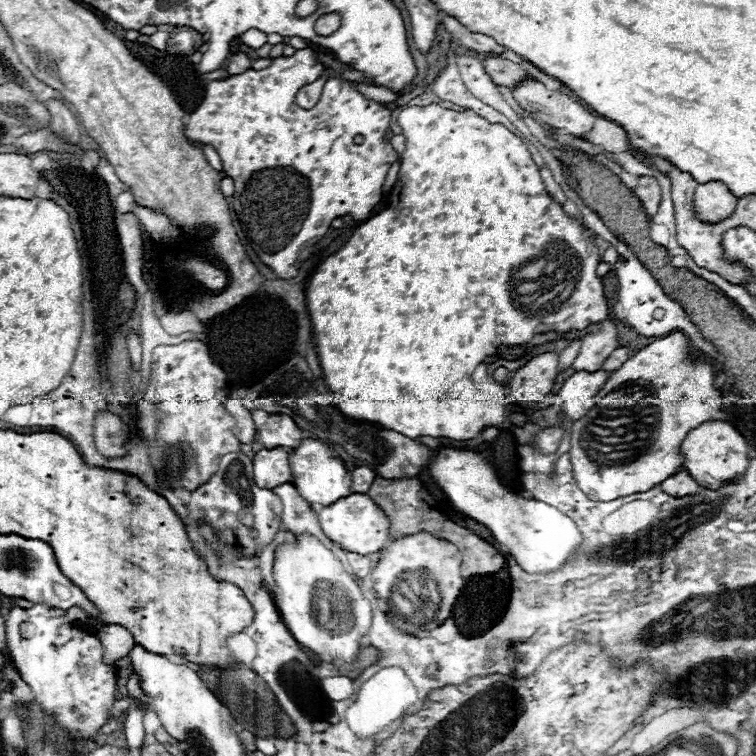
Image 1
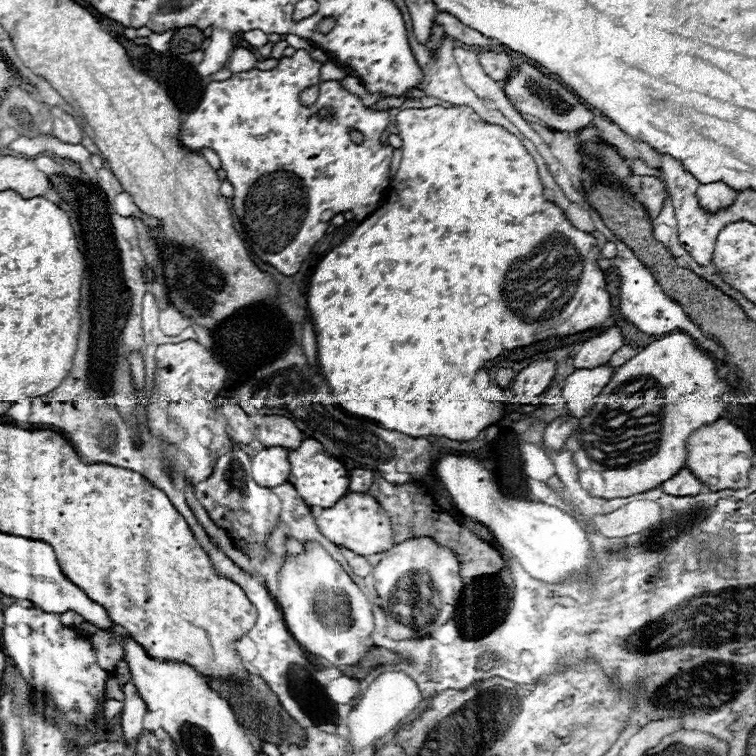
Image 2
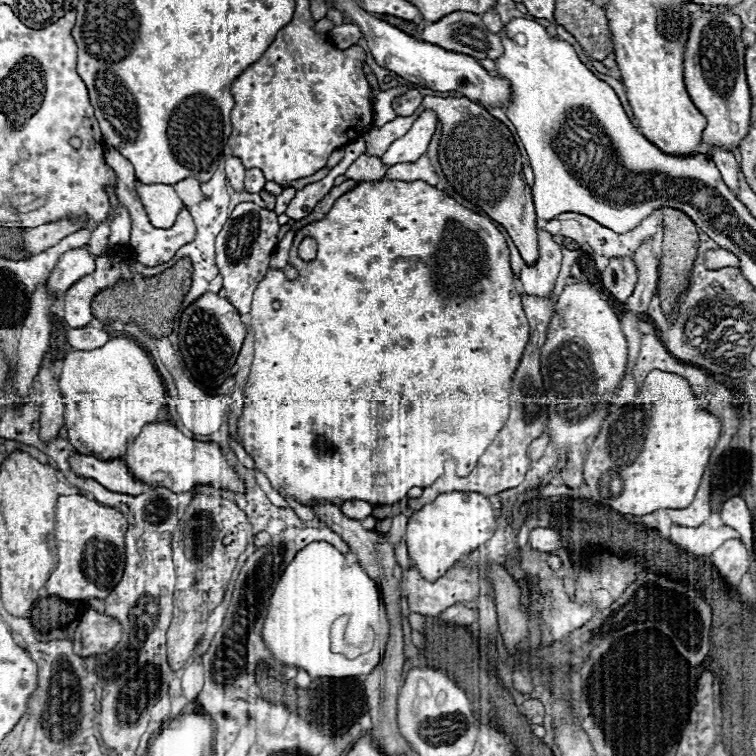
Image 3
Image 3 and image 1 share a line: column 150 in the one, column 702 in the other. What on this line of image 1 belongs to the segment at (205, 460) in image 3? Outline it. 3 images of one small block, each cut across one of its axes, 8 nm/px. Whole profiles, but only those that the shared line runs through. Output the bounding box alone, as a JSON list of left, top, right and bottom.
[682,420,748,488]

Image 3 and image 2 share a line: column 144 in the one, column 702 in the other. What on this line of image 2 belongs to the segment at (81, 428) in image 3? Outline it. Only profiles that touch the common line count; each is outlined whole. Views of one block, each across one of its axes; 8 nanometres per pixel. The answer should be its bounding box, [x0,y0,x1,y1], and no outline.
[574,332,738,500]

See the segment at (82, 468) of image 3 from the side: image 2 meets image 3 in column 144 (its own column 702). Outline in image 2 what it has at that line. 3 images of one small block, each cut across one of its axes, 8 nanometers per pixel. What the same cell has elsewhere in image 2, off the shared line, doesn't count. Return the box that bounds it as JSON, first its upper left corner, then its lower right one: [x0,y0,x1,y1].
[660,468,704,496]

